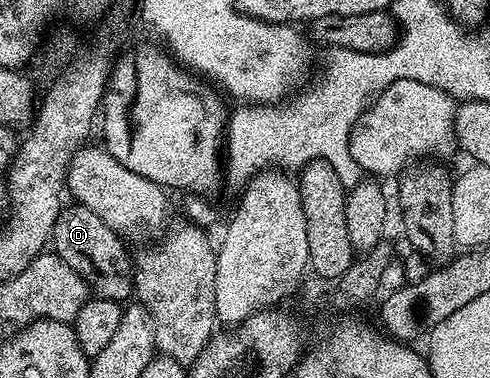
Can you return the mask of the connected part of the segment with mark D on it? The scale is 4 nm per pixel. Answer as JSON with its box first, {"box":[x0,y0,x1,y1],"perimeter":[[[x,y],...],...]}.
{"box":[51,204,135,303],"perimeter":[[[69,204],[55,220],[51,250],[63,260],[63,264],[67,264],[67,268],[71,268],[71,272],[75,272],[86,282],[96,297],[124,303],[135,294],[133,285],[135,262],[131,254],[129,258],[129,250],[124,244],[126,245],[122,235],[107,228],[107,224],[103,224],[103,220],[95,216],[95,212],[91,212],[85,206]]]}

